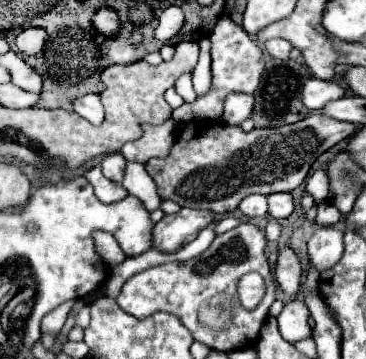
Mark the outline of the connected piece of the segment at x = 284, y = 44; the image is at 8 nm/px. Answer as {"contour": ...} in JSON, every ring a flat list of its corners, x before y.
{"contour":[[270,39,270,41,266,41,264,47,266,47,266,51,268,51,272,57,282,59,282,61,286,61,288,55,290,55,290,51,292,51,292,45,290,45,286,39]]}

